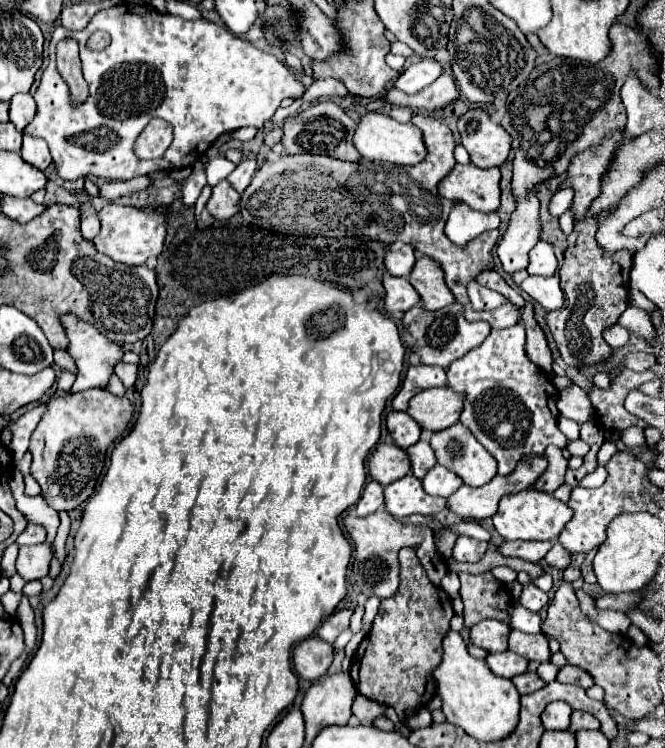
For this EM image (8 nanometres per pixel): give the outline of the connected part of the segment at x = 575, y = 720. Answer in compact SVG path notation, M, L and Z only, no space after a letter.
M572 712L572 724L570 724L570 730L576 732L576 730L598 730L600 728L600 722L588 714L588 712Z

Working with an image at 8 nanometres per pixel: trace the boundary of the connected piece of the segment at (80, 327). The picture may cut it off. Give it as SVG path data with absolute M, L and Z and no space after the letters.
M62 314L60 322L62 322L66 336L68 336L68 348L66 350L72 356L72 360L76 362L76 368L78 368L78 376L76 376L76 382L72 384L72 392L84 392L84 390L90 390L90 388L106 388L106 384L108 384L108 380L114 372L114 366L124 356L122 344L110 342L110 338L106 338L94 326L90 326L88 322L84 322L82 318L78 318L74 314L66 314L66 316Z

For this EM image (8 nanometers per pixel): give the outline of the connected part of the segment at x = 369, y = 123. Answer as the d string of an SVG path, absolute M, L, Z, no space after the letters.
M368 112L366 116L362 116L354 134L354 146L366 160L390 162L396 166L414 166L426 158L426 144L422 140L422 132L414 124L400 124L382 112Z

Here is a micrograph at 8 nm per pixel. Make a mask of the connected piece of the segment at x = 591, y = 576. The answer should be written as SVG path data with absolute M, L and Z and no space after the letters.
M598 547L588 552L588 556L586 556L586 560L584 560L582 568L580 568L580 570L582 570L582 578L584 578L584 582L586 582L586 588L590 588L588 592L590 592L592 596L596 596L596 590L598 590L598 586L596 586L596 574L592 567L592 562L597 551Z

